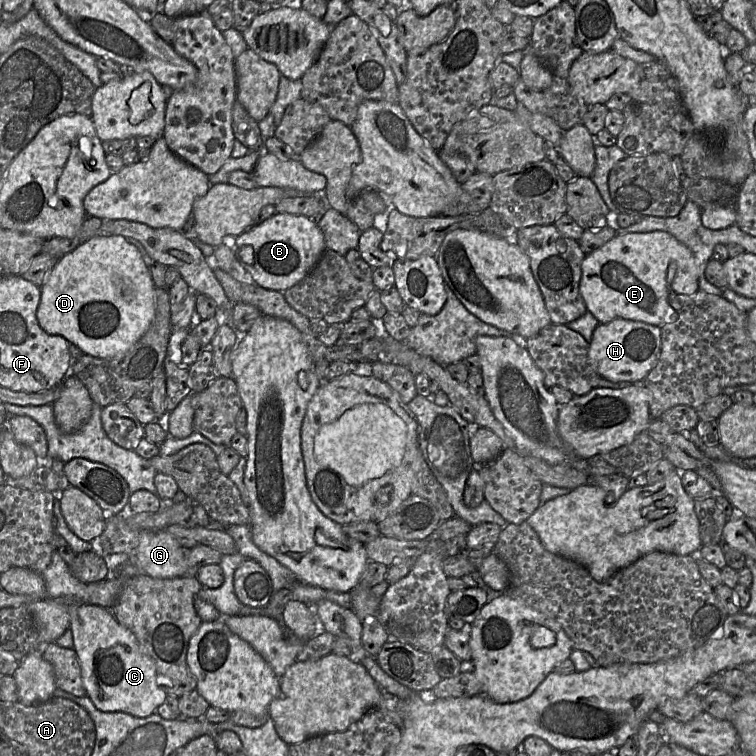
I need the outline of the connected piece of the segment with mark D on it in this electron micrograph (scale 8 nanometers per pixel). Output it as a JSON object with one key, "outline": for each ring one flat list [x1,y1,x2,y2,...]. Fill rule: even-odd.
{"outline":[[96,235,77,246,58,259,40,290,36,312,40,327,101,359,125,355,155,316,156,287,149,268,138,248,122,235]]}

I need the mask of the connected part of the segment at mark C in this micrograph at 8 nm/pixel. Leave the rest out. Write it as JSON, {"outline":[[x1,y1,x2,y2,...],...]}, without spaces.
{"outline":[[72,605,69,630,87,697,98,710,124,712,138,718,156,713,168,693,157,684,155,663,141,648,135,635,122,626,112,612,98,605]]}

